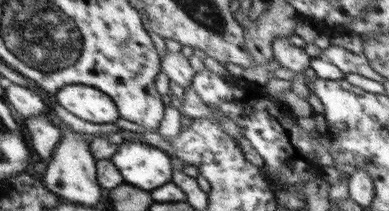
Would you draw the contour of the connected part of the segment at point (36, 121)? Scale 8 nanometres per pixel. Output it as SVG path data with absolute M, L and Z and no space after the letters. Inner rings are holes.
M48 112L26 117L25 124L31 132L31 148L36 157L49 160L57 142L61 140L59 130L55 128L56 122L51 122L53 117Z

